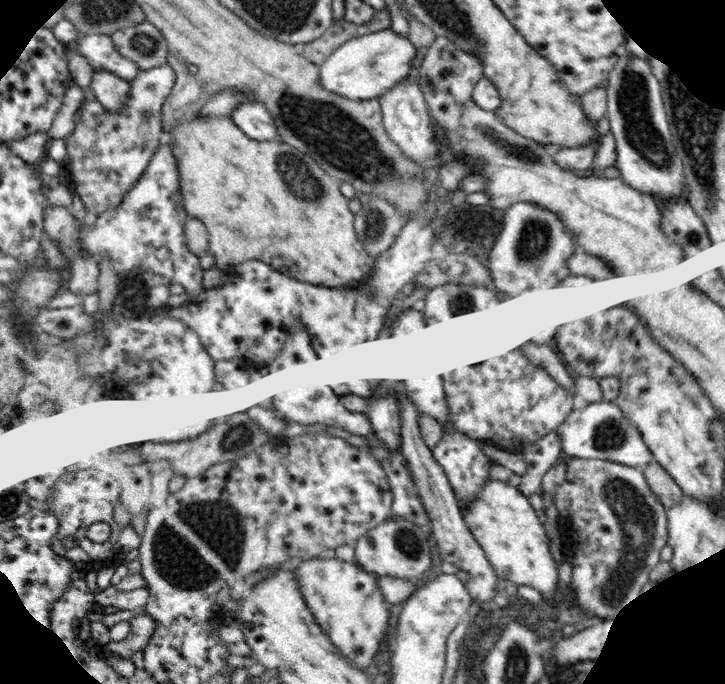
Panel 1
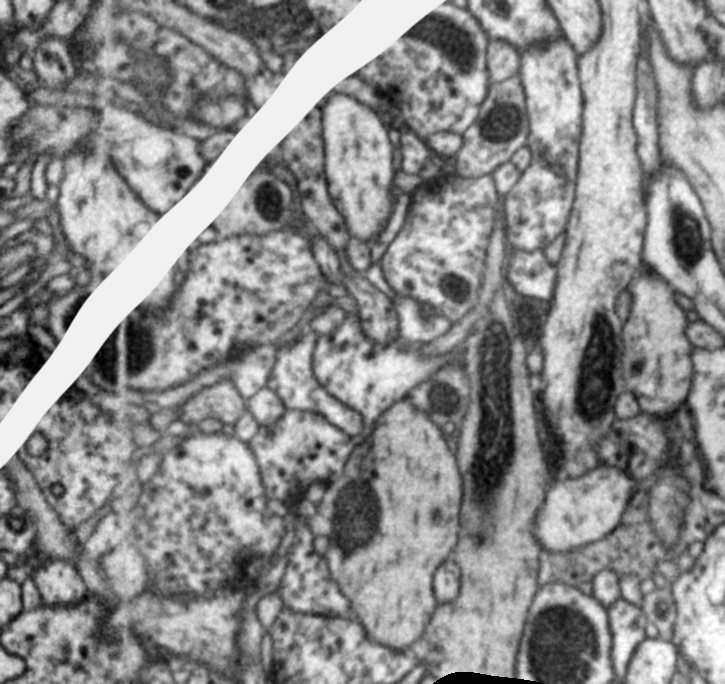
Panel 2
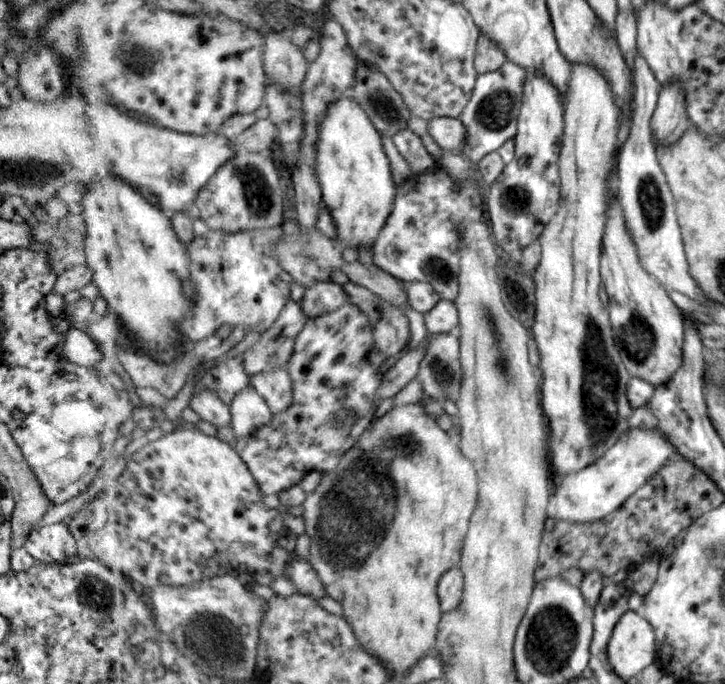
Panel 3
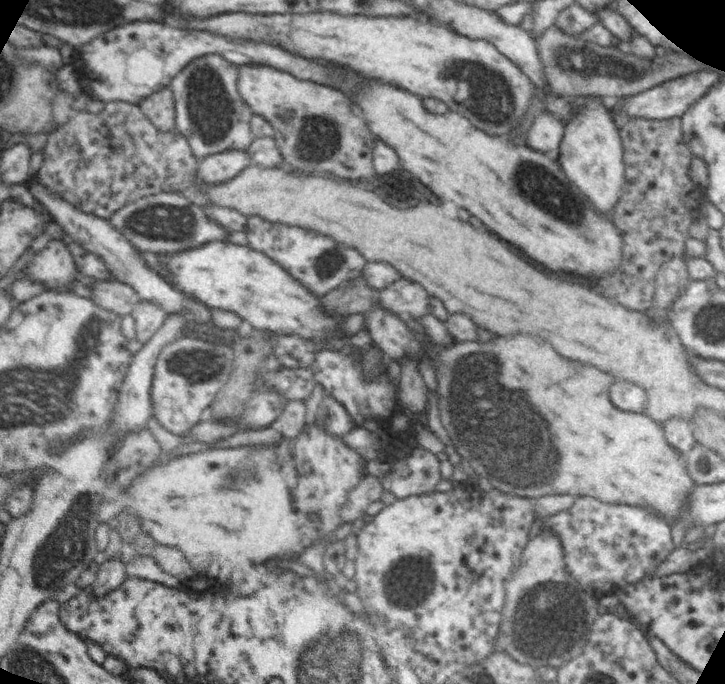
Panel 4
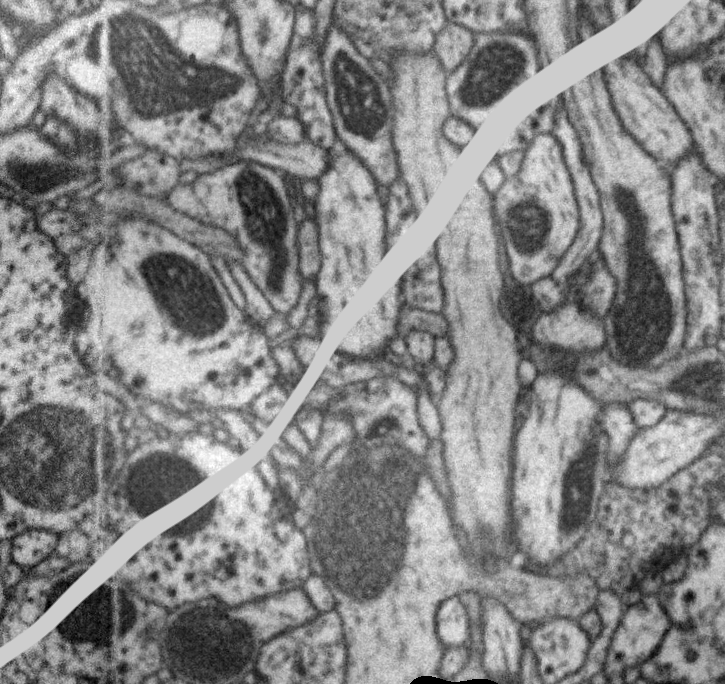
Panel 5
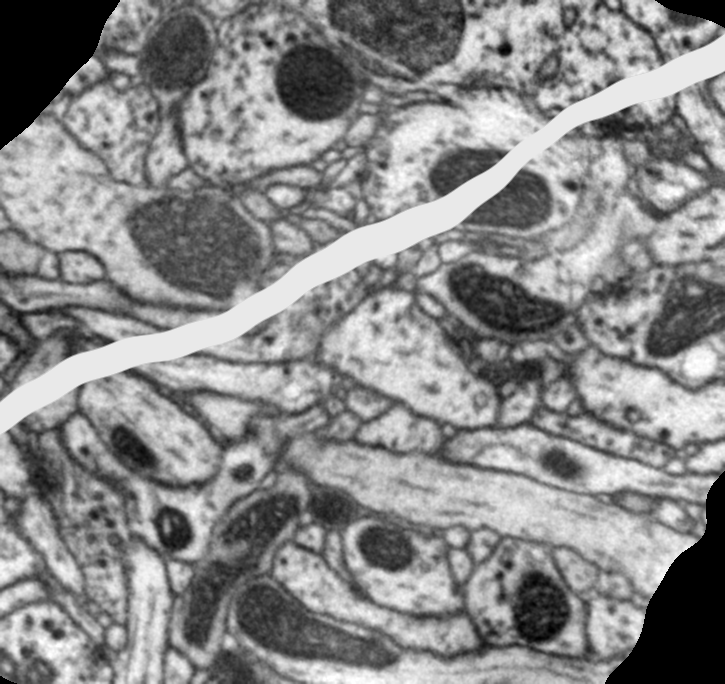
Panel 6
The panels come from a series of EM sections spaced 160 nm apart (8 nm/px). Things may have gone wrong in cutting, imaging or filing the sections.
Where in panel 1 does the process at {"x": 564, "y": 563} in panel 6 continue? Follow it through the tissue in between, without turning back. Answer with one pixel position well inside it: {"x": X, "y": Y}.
{"x": 666, "y": 487}

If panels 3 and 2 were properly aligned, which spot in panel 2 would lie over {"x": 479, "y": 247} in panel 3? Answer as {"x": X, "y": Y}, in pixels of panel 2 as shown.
{"x": 485, "y": 261}

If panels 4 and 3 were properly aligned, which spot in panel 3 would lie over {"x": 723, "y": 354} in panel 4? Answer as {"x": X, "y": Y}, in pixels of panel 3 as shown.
{"x": 527, "y": 665}

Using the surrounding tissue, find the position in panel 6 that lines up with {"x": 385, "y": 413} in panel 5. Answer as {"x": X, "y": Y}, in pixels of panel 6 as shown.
{"x": 308, "y": 336}

